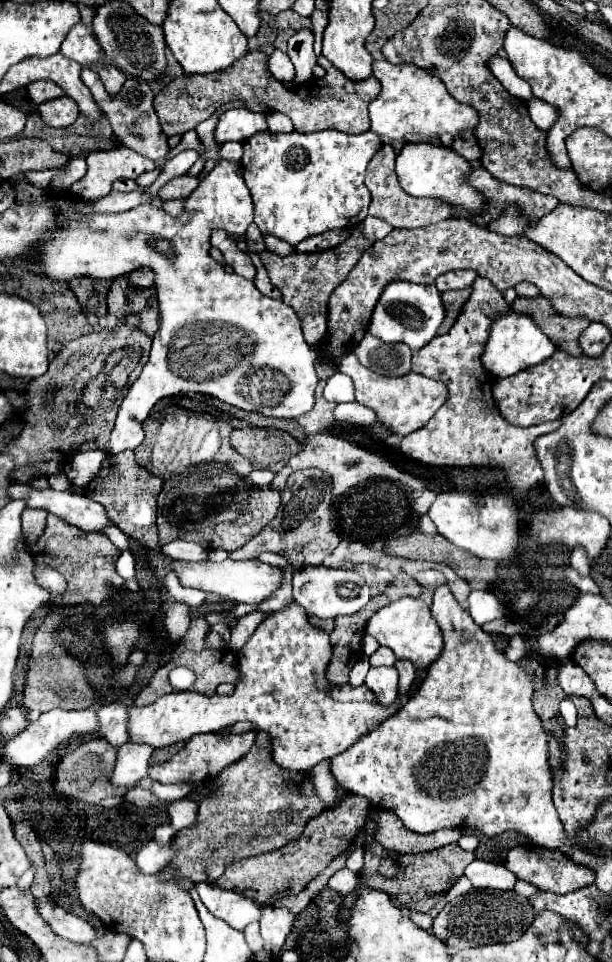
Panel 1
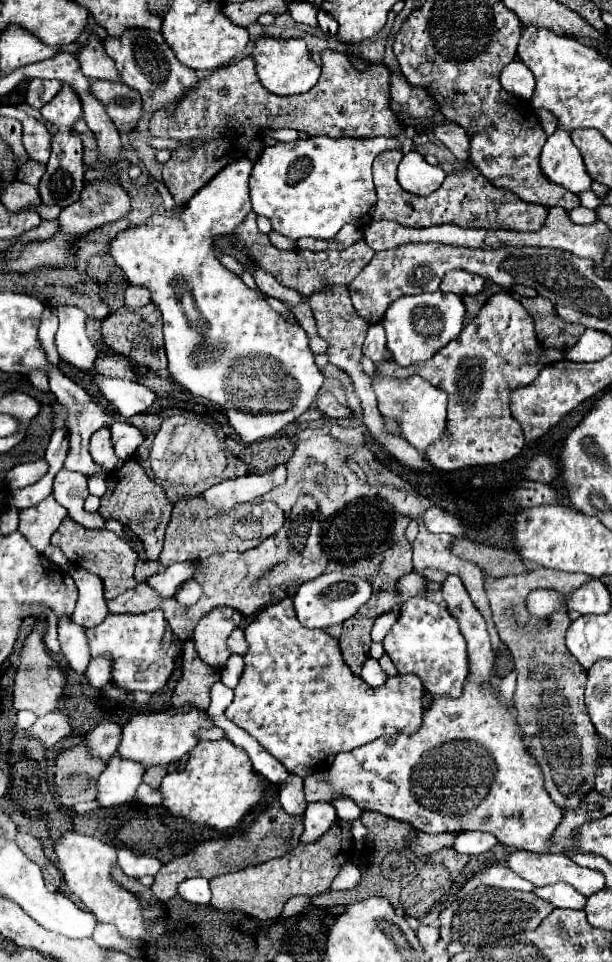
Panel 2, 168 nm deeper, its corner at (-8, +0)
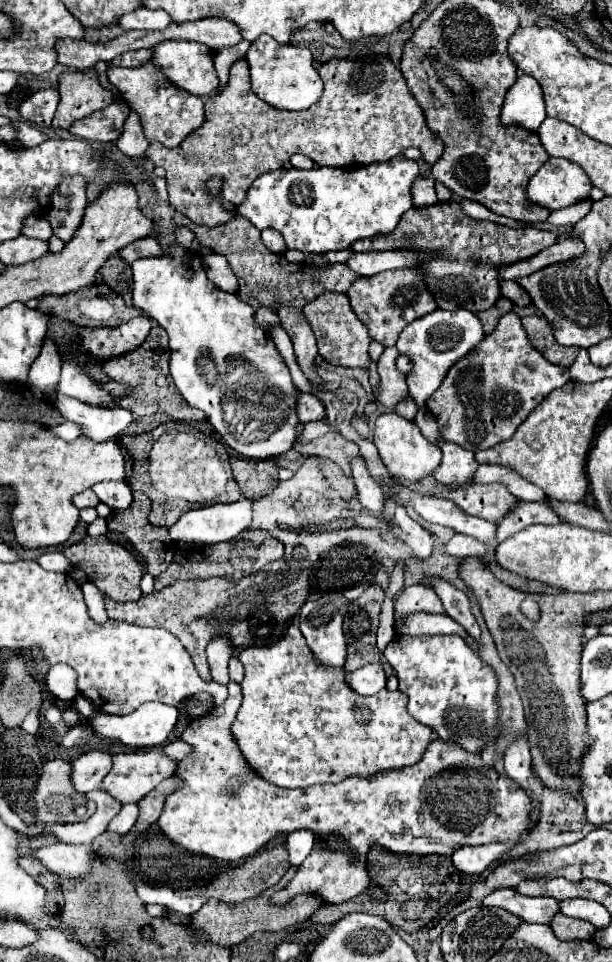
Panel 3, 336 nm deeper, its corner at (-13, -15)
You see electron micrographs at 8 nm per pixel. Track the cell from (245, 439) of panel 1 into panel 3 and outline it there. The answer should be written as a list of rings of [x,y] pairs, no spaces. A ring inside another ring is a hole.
[[[230,458],[230,466],[244,498],[258,500],[278,486],[278,464],[270,460]]]

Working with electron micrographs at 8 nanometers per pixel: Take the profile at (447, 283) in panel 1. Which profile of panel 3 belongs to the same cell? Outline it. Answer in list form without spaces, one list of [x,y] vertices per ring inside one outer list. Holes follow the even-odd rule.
[[[438,202],[436,206],[410,208],[392,234],[380,234],[356,240],[350,244],[354,252],[384,252],[384,250],[420,250],[438,252],[444,260],[424,262],[424,282],[442,310],[470,310],[482,312],[494,306],[500,298],[500,268],[526,260],[540,250],[552,246],[558,232],[528,228],[508,228],[488,220],[468,218],[458,202]]]

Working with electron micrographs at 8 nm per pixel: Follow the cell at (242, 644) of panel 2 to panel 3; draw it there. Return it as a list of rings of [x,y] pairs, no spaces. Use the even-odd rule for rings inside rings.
[[[234,656],[234,658],[230,660],[230,680],[240,684],[242,678],[244,678],[244,666],[242,666],[242,662]]]

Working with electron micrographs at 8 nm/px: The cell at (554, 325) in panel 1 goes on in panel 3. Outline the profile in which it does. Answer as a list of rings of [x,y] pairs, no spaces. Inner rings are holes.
[[[526,316],[522,318],[522,326],[532,342],[532,346],[546,358],[550,360],[552,364],[558,364],[558,366],[570,366],[578,354],[578,348],[566,348],[566,346],[560,346],[554,336],[552,336],[552,328],[548,324],[546,318],[542,316]]]

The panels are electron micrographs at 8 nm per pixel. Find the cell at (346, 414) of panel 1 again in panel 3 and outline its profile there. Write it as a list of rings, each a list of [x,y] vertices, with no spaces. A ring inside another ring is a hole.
[[[310,392],[298,394],[298,420],[302,424],[312,422],[312,420],[322,420],[324,416],[326,416],[324,404],[318,400],[316,394],[310,394]]]

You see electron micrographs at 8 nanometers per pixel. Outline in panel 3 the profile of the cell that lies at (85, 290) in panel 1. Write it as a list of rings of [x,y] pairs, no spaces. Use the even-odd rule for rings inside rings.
[[[112,254],[106,264],[100,268],[100,276],[106,286],[110,286],[116,294],[122,290],[130,290],[130,304],[132,306],[132,268],[120,258],[120,254]]]

